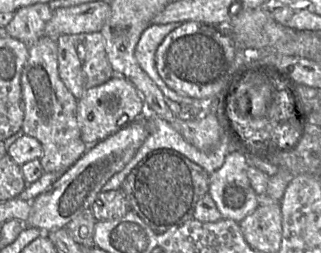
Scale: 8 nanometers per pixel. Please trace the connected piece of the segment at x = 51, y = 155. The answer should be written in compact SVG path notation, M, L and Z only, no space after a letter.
M43 36L28 48L29 57L21 75L24 119L21 131L37 139L43 154L39 159L45 173L64 173L87 150L77 121L77 99L58 73L56 38Z

